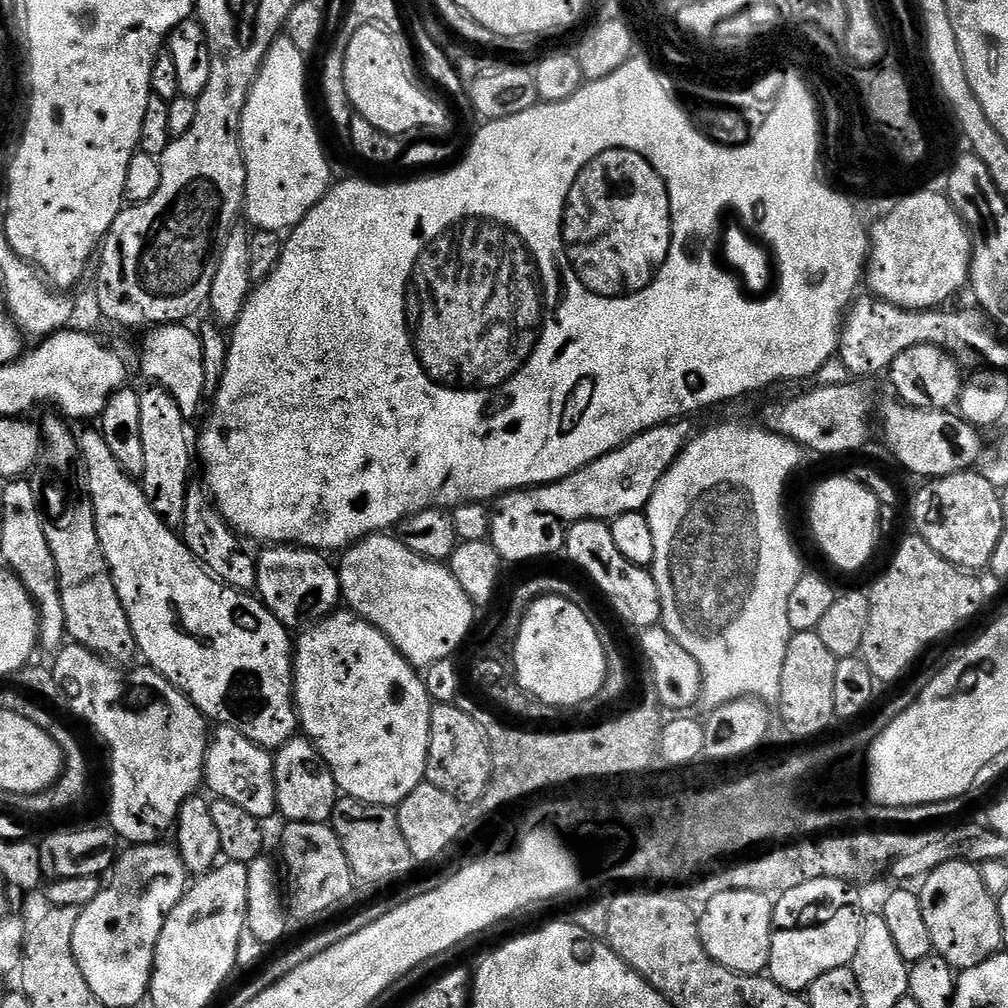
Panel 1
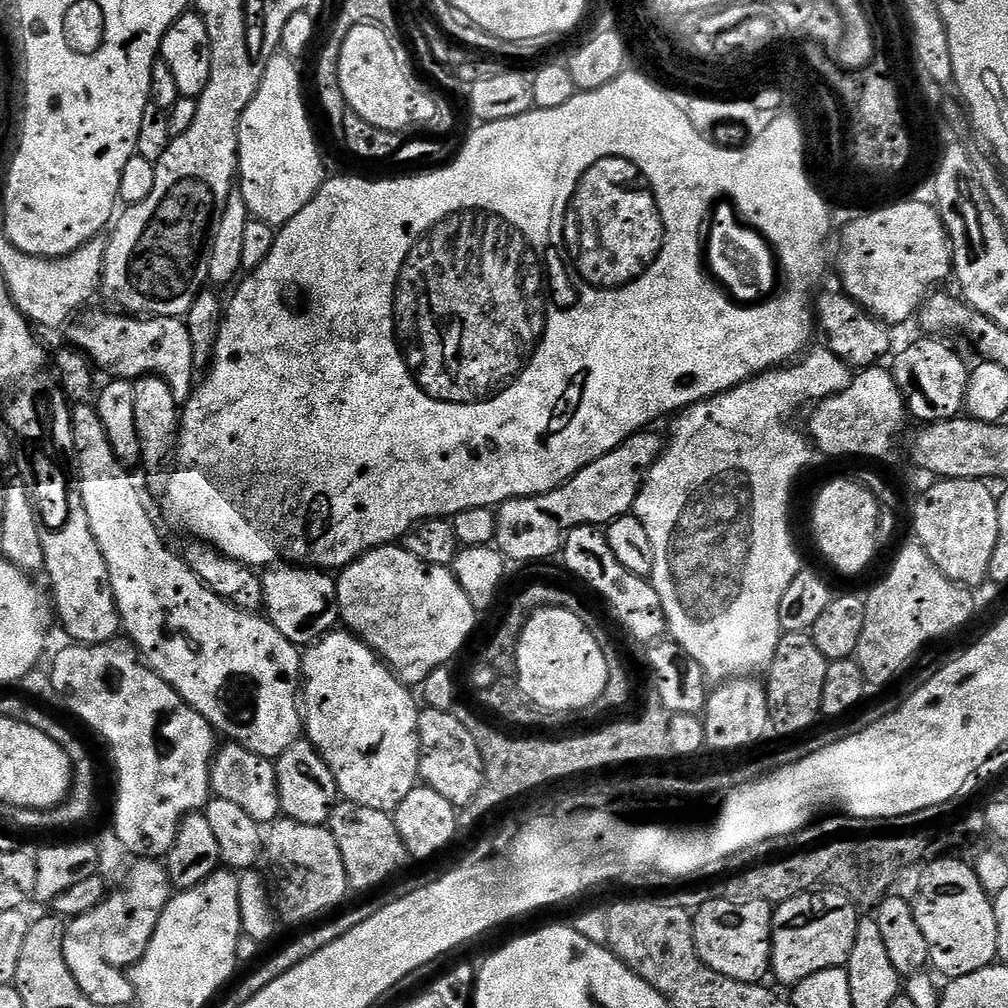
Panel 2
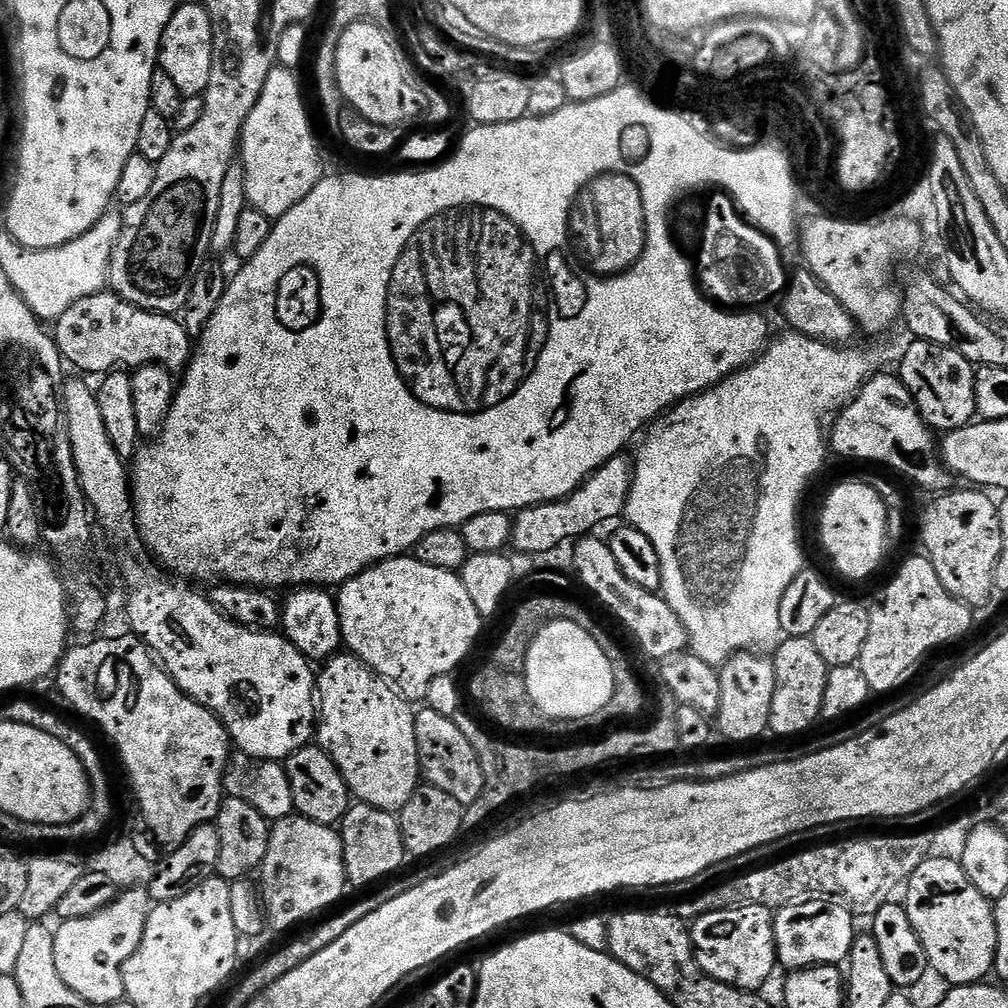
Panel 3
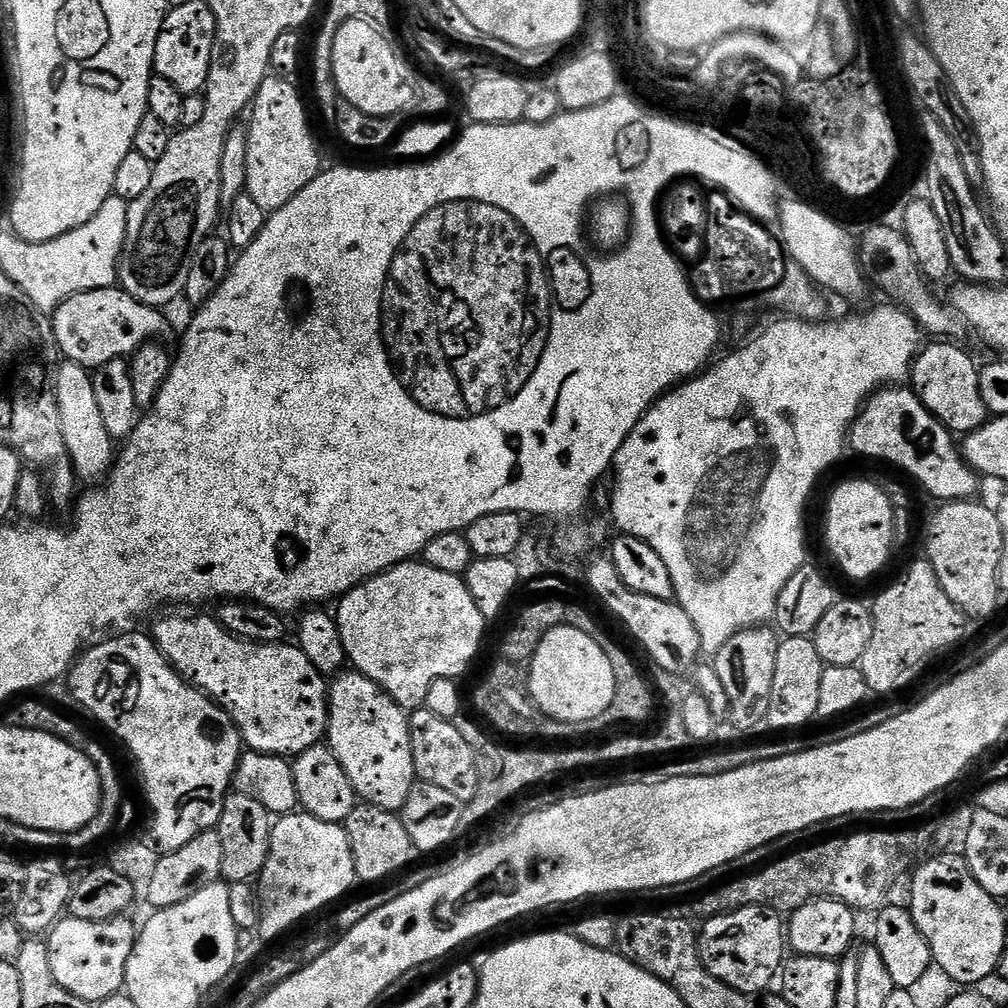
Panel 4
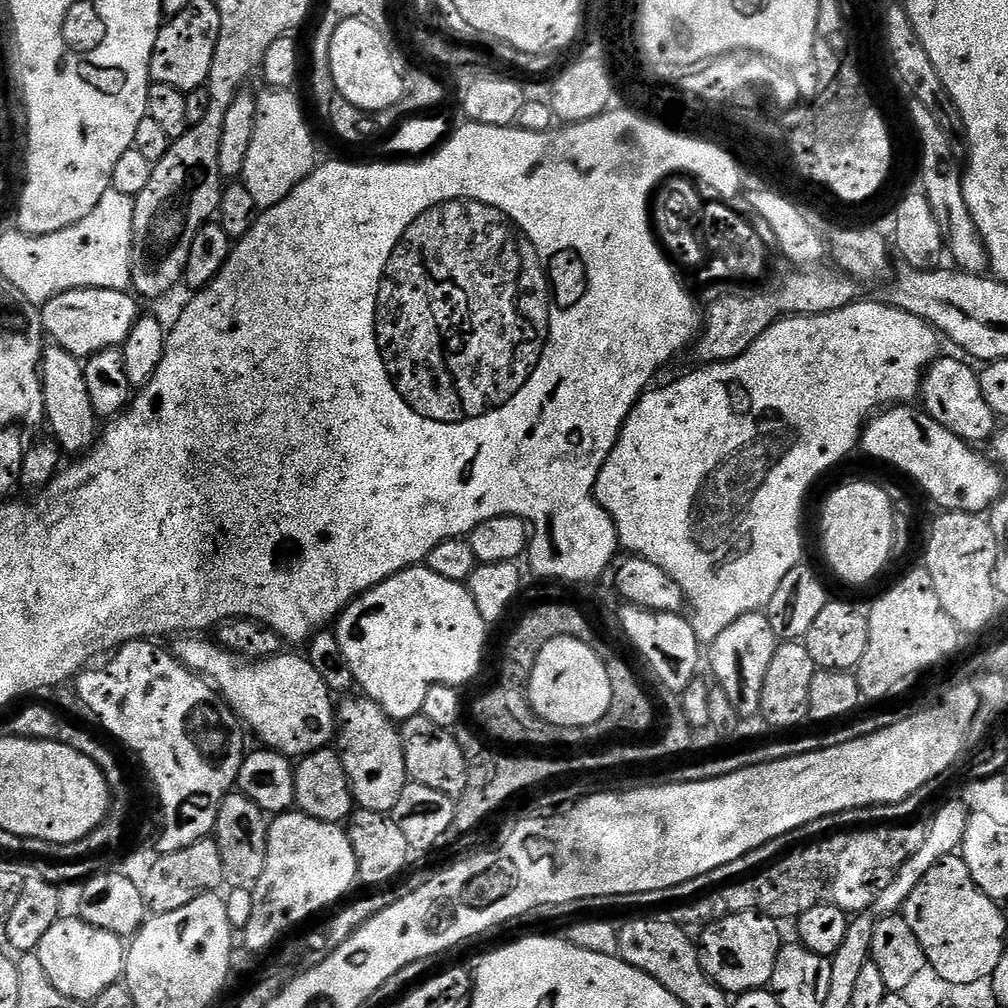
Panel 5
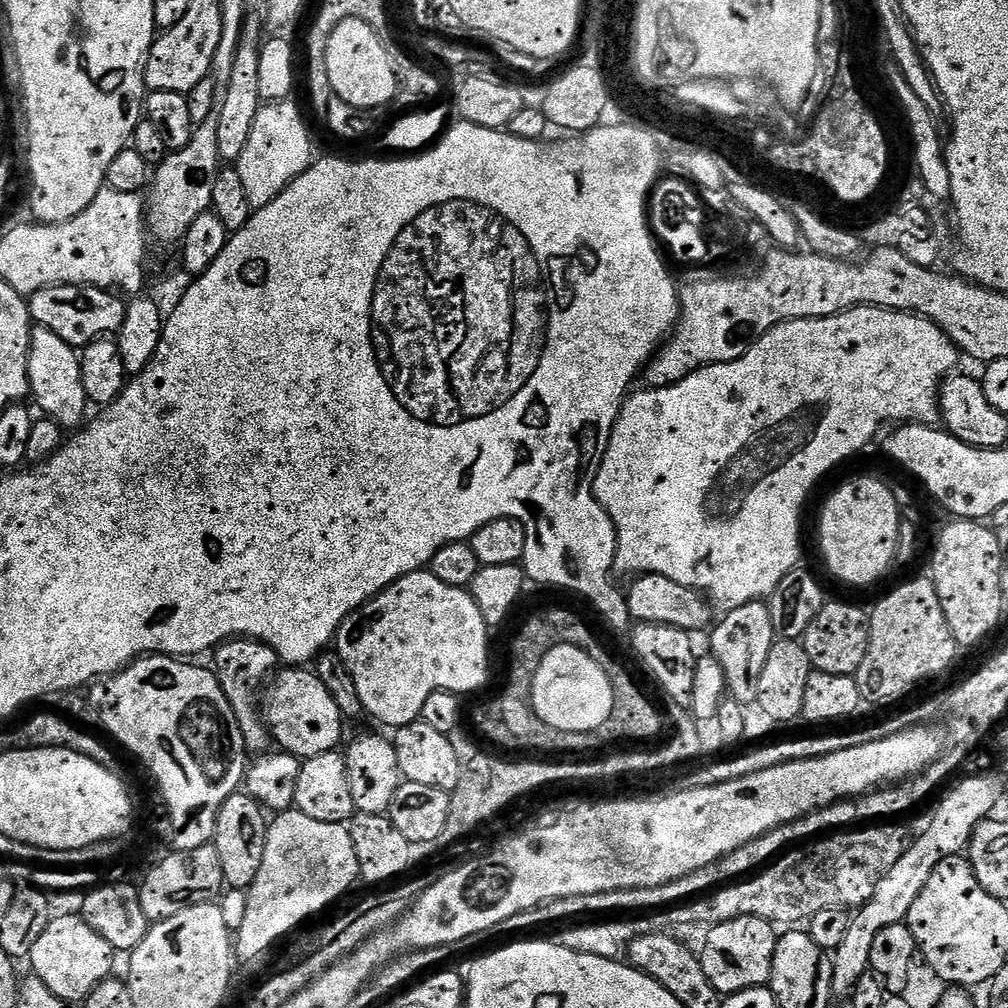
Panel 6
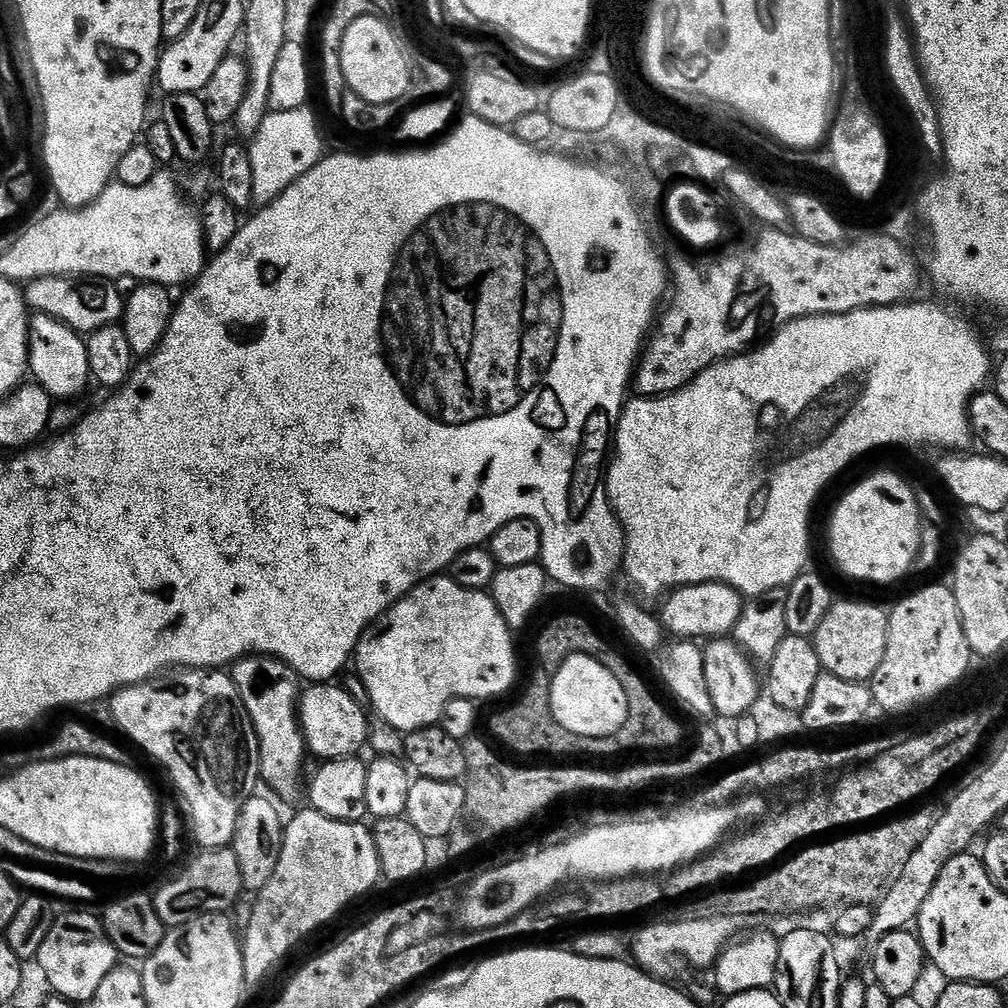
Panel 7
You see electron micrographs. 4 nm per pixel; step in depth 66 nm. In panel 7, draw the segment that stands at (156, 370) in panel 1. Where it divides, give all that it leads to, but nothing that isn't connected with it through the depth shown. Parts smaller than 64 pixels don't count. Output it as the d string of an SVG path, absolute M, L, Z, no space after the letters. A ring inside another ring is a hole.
M51 276L27 281L23 285L22 295L25 305L33 313L54 318L77 334L91 334L99 328L115 325L123 315L125 297L119 296L112 288L115 287L104 282L81 283L76 278Z

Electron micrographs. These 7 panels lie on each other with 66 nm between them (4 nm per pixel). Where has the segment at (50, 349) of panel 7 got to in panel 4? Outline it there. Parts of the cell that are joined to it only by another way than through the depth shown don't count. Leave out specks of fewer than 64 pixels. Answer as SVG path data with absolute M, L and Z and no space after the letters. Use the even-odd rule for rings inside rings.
M61 363L56 369L56 405L62 422L62 439L66 441L66 450L72 460L71 471L79 479L81 476L84 480L103 481L114 463L114 441L106 434L102 413L98 411L92 372L80 364Z

